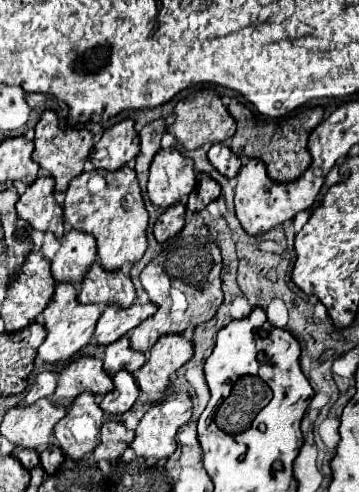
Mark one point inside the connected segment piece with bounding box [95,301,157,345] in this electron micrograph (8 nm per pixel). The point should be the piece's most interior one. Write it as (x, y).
(115, 321)

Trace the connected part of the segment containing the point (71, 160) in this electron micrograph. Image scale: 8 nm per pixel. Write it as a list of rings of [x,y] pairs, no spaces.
[[[45,111],[35,127],[33,143],[35,143],[35,151],[33,151],[35,163],[39,163],[43,169],[51,173],[51,177],[55,179],[55,191],[63,193],[67,191],[69,181],[83,173],[83,163],[87,161],[93,149],[93,135],[87,129],[67,129],[67,131],[59,129],[57,115],[53,111]]]

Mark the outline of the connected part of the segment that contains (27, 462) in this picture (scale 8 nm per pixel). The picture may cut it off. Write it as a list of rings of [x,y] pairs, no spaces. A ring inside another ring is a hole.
[[[15,447],[11,455],[15,455],[15,457],[23,463],[25,469],[31,469],[31,467],[37,467],[37,465],[39,465],[39,451],[35,451],[35,449]]]

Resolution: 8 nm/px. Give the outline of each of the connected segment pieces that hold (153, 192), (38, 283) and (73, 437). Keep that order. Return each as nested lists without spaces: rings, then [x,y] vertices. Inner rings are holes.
[[[161,149],[149,173],[147,195],[153,205],[167,209],[175,203],[185,203],[195,187],[193,159],[181,155],[177,149]]]
[[[31,251],[31,255],[25,257],[25,263],[19,269],[19,273],[15,275],[15,279],[11,279],[5,301],[1,303],[1,319],[5,323],[5,331],[13,333],[13,331],[19,331],[25,325],[37,321],[39,315],[43,313],[43,307],[47,307],[47,301],[53,295],[53,287],[55,287],[55,281],[49,273],[49,261],[43,255]]]
[[[85,391],[69,405],[67,415],[53,429],[59,447],[73,459],[81,459],[99,443],[103,411],[93,401],[93,393]]]

